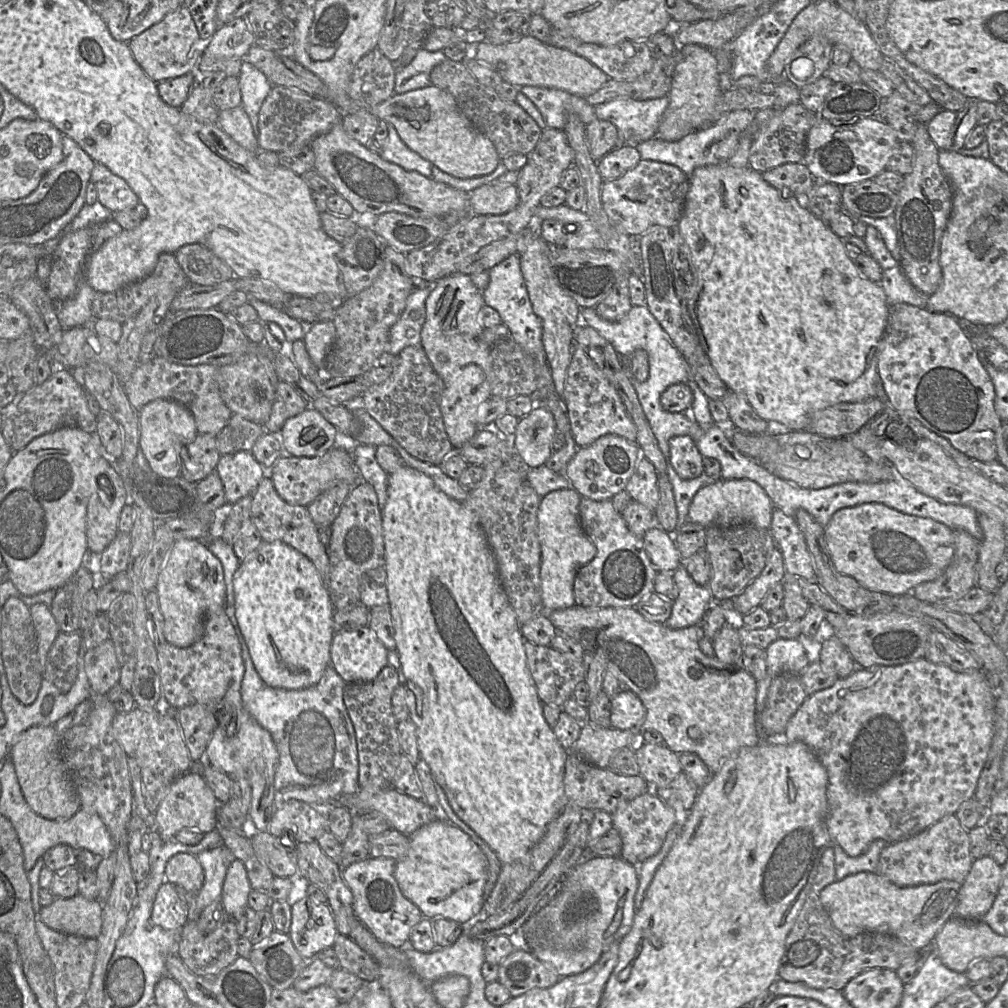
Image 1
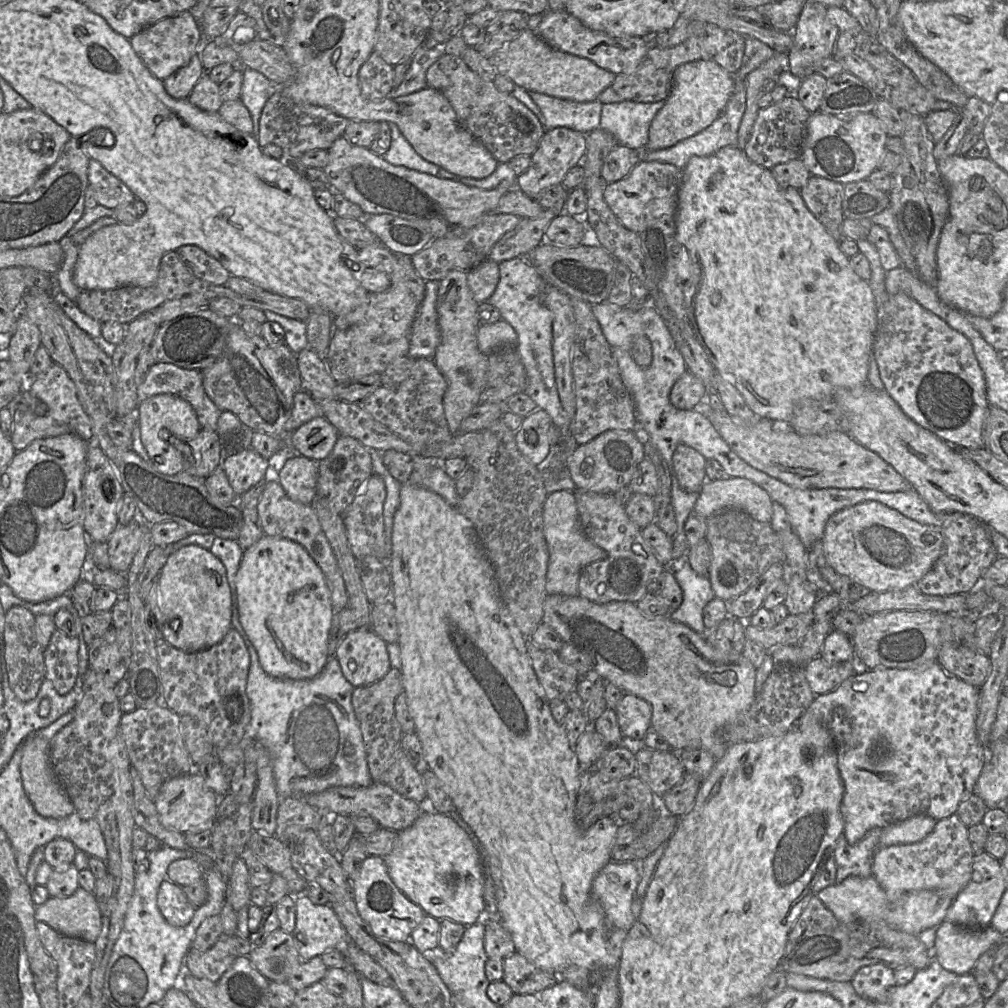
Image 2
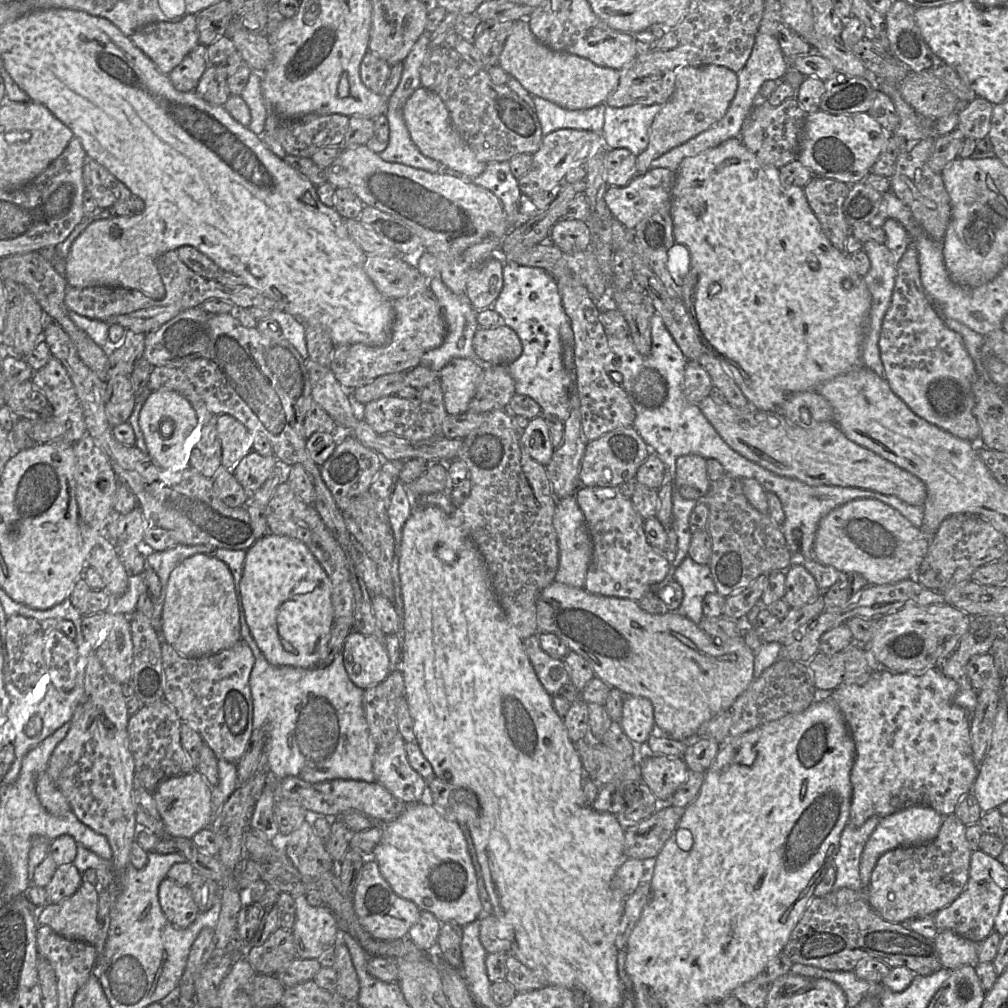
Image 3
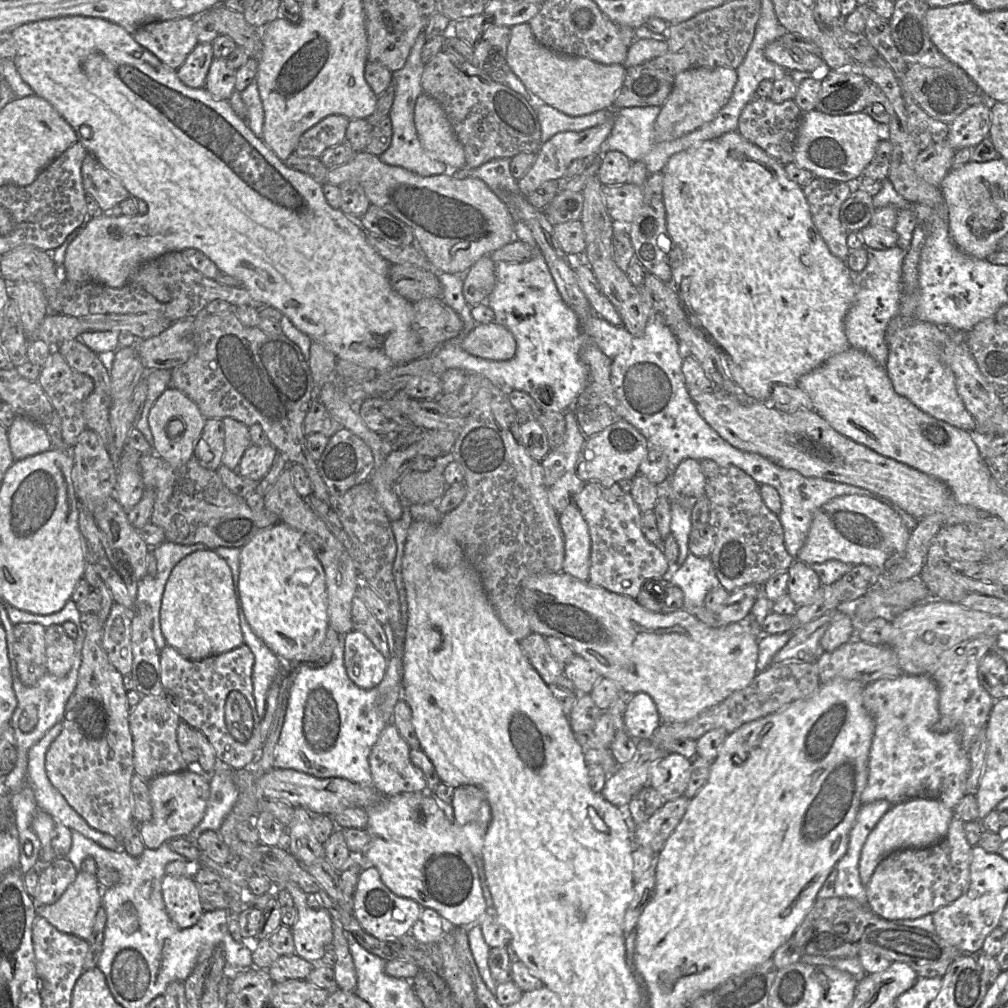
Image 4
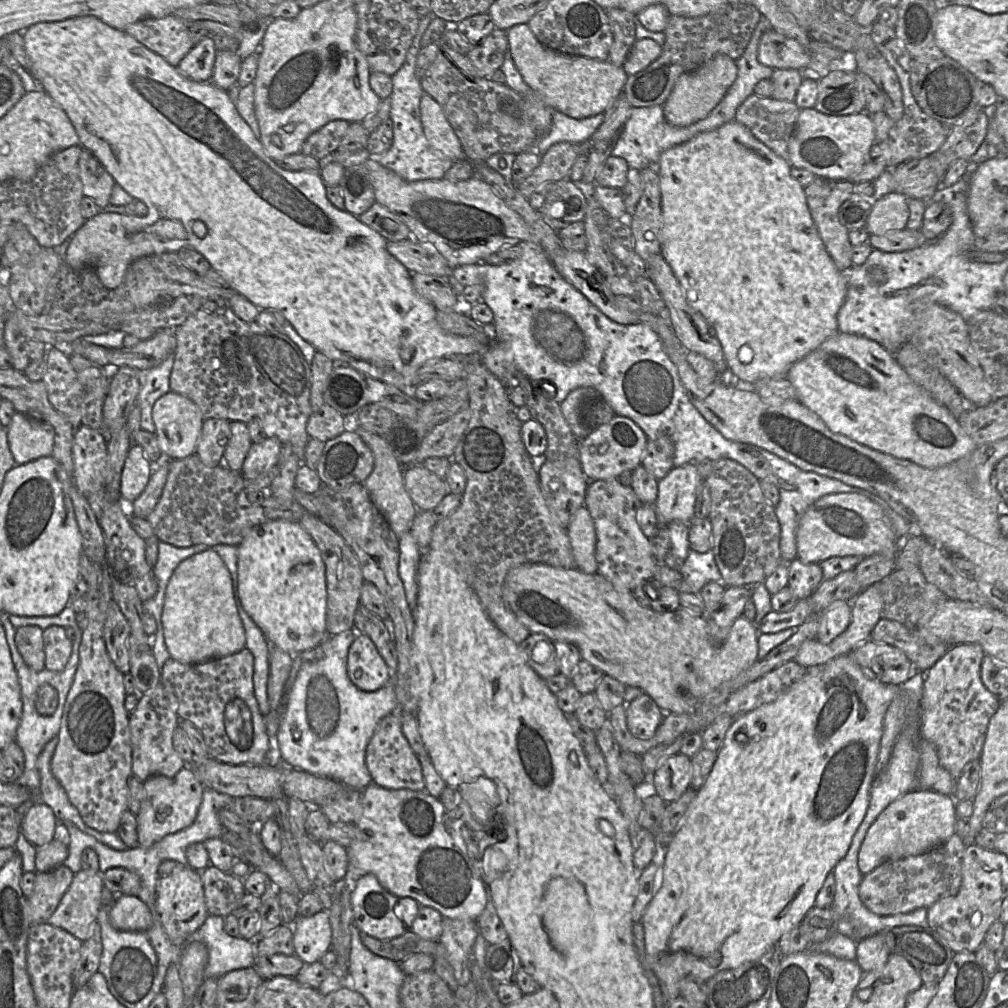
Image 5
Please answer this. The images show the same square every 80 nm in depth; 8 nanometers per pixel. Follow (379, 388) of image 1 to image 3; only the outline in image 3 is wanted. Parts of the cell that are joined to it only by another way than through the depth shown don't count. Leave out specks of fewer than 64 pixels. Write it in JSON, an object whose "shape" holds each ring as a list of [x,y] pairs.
{"shape":[[[439,375],[414,397],[404,398],[397,394],[392,394],[356,406],[358,410],[360,409],[363,419],[375,431],[393,433],[413,441],[424,440],[434,436],[443,436],[442,424],[448,415],[444,407]]]}

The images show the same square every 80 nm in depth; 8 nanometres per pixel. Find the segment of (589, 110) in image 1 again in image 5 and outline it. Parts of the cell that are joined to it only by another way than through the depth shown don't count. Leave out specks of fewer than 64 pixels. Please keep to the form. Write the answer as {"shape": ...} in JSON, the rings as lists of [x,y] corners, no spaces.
{"shape":[[[553,110],[551,128],[547,133],[539,136],[534,150],[541,157],[558,142],[587,143],[604,120],[605,113],[576,119]]]}

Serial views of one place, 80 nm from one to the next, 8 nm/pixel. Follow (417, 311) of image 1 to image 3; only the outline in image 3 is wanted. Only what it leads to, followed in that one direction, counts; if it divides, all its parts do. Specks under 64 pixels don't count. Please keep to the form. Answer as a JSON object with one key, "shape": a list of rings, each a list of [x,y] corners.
{"shape":[[[436,276],[430,280],[428,280],[429,288],[431,292],[434,294],[434,296],[437,299],[439,308],[441,310],[441,315],[446,323],[446,335],[443,338],[441,344],[435,348],[432,348],[428,351],[426,351],[419,360],[419,365],[423,365],[437,373],[441,371],[441,369],[452,359],[454,358],[468,358],[473,361],[475,361],[477,364],[479,364],[483,369],[487,365],[494,365],[494,364],[487,364],[483,362],[481,359],[479,359],[475,352],[473,351],[473,348],[471,346],[471,336],[472,332],[475,329],[477,322],[474,318],[474,312],[473,309],[475,307],[471,306],[471,304],[466,300],[466,298],[463,296],[462,293],[455,293],[451,289],[449,289],[441,280],[439,276]]]}

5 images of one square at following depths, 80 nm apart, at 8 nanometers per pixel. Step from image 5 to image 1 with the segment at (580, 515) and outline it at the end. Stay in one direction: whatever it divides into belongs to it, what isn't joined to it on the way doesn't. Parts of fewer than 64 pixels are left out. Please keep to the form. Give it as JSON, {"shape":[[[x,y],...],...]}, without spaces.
{"shape":[[[572,487],[542,497],[538,512],[538,539],[541,546],[540,581],[545,613],[575,605],[574,580],[578,570],[596,555],[596,547],[579,522],[581,496]]]}

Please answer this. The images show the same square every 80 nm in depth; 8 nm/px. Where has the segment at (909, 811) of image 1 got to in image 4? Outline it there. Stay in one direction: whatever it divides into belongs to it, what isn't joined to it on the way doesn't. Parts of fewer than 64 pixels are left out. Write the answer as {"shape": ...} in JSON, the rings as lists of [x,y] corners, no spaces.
{"shape":[[[931,674],[907,675],[883,678],[865,685],[863,704],[875,723],[875,730],[869,754],[869,773],[861,803],[887,800],[891,805],[913,799],[934,799],[954,810],[966,794],[966,780],[969,774],[970,758],[961,744],[957,731],[937,733],[933,727],[940,717],[939,690]]]}

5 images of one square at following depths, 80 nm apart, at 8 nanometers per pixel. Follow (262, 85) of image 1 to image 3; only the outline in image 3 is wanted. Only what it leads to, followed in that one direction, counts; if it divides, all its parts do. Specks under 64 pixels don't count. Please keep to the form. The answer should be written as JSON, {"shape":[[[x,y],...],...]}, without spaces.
{"shape":[[[252,70],[240,95],[251,113],[251,122],[248,128],[258,136],[262,135],[264,131],[268,113],[268,105],[262,93],[261,80],[261,73]]]}

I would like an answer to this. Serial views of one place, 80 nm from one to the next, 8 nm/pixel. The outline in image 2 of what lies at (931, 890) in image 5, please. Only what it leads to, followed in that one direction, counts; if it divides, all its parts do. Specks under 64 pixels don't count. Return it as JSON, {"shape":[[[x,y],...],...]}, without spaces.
{"shape":[[[953,814],[936,821],[933,830],[919,842],[879,847],[873,858],[872,876],[883,888],[889,900],[898,900],[904,894],[918,890],[937,890],[956,897],[971,878],[974,856],[968,839],[968,827]]]}

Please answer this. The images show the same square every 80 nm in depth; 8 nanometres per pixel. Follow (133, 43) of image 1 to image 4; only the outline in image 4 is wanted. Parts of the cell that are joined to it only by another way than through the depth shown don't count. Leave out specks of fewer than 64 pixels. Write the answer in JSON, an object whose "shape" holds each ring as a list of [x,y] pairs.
{"shape":[[[192,17],[147,22],[138,27],[132,37],[173,70],[183,64],[198,43]]]}

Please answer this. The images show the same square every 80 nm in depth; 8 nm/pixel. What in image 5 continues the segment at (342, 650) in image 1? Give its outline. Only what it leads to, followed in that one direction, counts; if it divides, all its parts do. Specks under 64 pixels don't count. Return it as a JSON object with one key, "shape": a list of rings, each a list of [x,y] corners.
{"shape":[[[358,634],[347,656],[347,674],[350,681],[365,692],[383,687],[390,679],[390,671],[371,639]]]}

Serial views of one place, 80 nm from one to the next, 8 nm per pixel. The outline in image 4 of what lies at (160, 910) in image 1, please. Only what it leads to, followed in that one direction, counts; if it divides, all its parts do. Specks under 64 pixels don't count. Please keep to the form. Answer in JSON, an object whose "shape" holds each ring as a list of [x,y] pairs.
{"shape":[[[165,875],[161,889],[171,921],[182,929],[194,926],[204,912],[194,878]]]}

